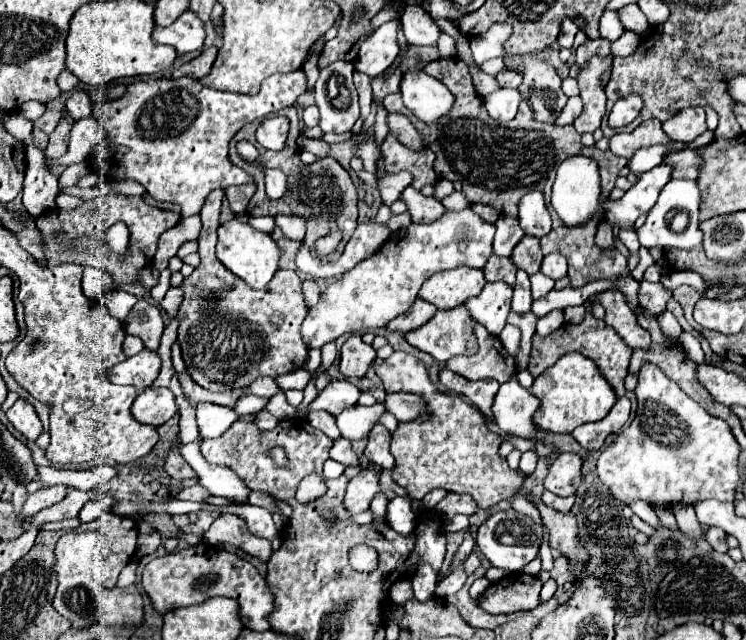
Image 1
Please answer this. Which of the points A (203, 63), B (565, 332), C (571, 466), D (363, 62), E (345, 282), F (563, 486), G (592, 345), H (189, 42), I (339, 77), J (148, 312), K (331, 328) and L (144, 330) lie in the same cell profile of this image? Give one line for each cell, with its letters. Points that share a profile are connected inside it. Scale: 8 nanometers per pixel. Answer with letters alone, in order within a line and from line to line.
A
B G
C F
D
E K
H
I
J L

